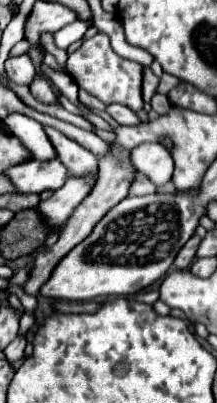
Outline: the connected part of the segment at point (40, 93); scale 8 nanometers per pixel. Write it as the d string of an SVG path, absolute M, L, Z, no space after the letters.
M37 75L35 81L31 83L31 93L37 101L45 103L45 105L53 105L57 103L57 95L51 91L51 83L43 77L43 75Z

